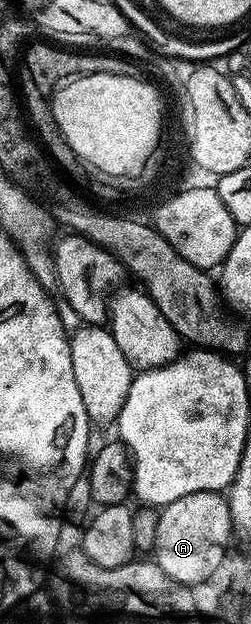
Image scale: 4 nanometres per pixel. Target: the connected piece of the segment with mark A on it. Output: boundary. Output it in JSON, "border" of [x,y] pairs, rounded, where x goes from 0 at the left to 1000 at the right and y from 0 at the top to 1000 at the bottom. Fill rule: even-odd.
{"border":[[[865,787],[753,790],[753,796],[705,796],[705,803],[689,803],[669,813],[633,819],[610,896],[689,931],[773,938],[845,923],[865,905],[880,902],[880,896],[908,886],[904,869],[916,864],[928,864],[928,846],[904,793]]]}

